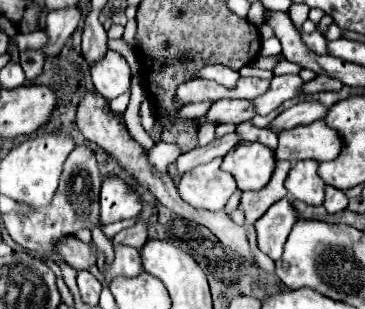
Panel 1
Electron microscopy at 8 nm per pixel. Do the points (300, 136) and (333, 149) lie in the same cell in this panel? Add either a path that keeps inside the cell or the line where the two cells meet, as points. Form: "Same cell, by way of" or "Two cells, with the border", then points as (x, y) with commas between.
Same cell, by way of (317, 144)

